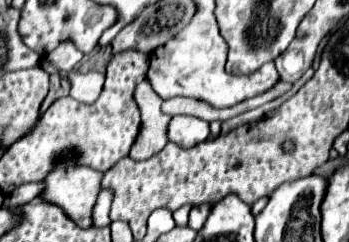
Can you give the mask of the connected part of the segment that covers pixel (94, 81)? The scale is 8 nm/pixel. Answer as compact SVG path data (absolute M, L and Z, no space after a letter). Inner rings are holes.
M96 71L89 73L71 72L69 95L82 103L94 103L103 88L105 74Z

